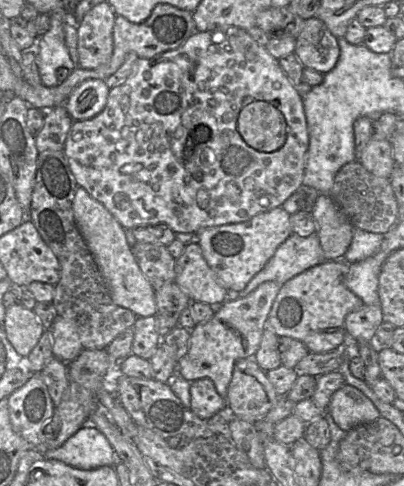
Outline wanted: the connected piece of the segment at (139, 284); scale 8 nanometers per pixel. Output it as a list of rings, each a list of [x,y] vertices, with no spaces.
[[[80,186],[75,193],[73,213],[77,228],[99,268],[113,302],[131,310],[137,317],[156,316],[155,289],[137,263],[126,237],[126,229],[104,205]]]

